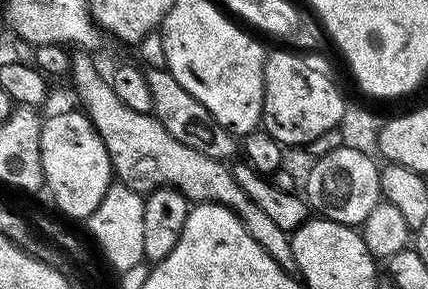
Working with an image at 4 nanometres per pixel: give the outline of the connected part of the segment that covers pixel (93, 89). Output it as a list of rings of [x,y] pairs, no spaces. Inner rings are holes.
[[[76,53],[70,59],[70,80],[76,95],[80,98],[79,106],[94,125],[98,137],[106,145],[106,153],[112,162],[115,178],[130,190],[147,193],[157,191],[159,187],[174,187],[181,191],[193,204],[217,203],[229,207],[246,225],[250,237],[278,261],[278,265],[289,273],[298,272],[298,261],[294,261],[294,249],[289,232],[278,229],[277,223],[269,217],[246,193],[242,193],[242,185],[232,175],[232,167],[227,162],[206,157],[206,153],[198,153],[198,149],[190,149],[190,145],[182,145],[182,141],[174,141],[166,129],[151,113],[134,113],[118,101],[111,82],[100,76],[93,56],[88,53]]]

